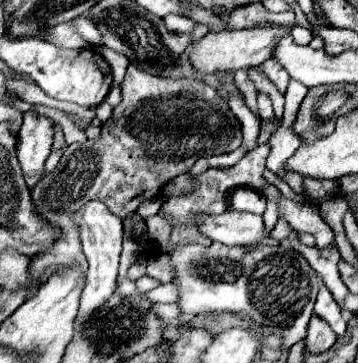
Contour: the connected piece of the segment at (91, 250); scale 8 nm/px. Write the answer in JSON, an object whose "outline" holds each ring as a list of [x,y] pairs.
{"outline":[[[87,202],[85,208],[81,208],[79,214],[73,216],[77,226],[81,228],[81,242],[83,242],[83,254],[89,262],[87,270],[87,284],[81,294],[81,306],[77,316],[77,326],[81,334],[85,332],[87,320],[93,316],[95,308],[99,308],[101,302],[109,300],[117,288],[117,270],[119,270],[119,254],[121,254],[121,242],[123,242],[123,224],[121,218],[111,214],[105,204],[101,202]]]}

